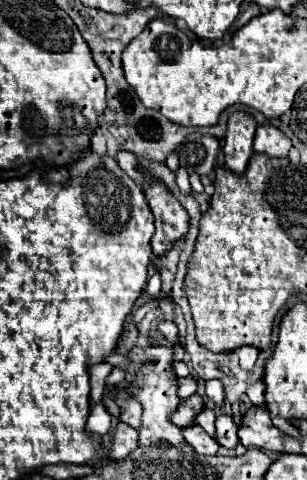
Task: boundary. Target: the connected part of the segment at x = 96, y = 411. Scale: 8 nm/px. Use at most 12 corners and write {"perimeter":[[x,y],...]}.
{"perimeter":[[103,403],[93,404],[86,423],[87,434],[103,437],[112,416]]}

